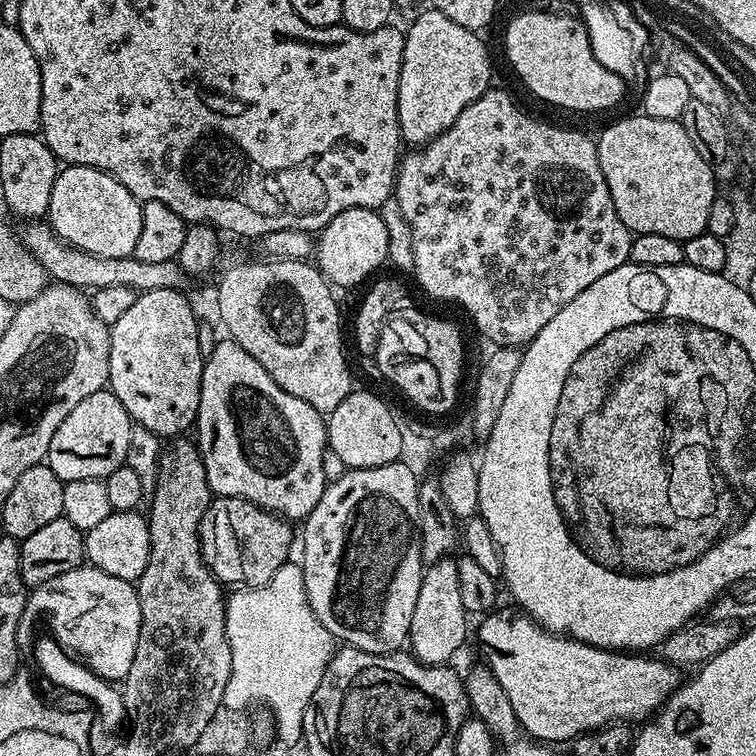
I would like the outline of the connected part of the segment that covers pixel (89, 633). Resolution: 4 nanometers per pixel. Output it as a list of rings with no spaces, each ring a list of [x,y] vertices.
[[[81,566],[42,582],[28,593],[22,618],[16,631],[16,649],[22,654],[33,651],[36,619],[48,620],[47,631],[65,649],[109,682],[123,682],[134,663],[134,650],[138,650],[138,630],[142,626],[142,606],[137,585],[131,580],[114,578],[106,570]]]

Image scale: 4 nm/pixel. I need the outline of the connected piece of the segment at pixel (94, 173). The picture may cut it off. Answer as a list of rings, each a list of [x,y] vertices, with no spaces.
[[[70,164],[57,171],[54,190],[50,190],[46,223],[76,248],[102,258],[126,258],[135,253],[138,234],[142,234],[142,204],[110,174],[90,166]]]

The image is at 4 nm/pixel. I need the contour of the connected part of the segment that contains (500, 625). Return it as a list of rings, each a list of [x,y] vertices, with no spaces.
[[[497,607],[495,610],[487,613],[483,617],[484,620],[480,624],[480,629],[475,629],[474,636],[480,639],[480,648],[484,651],[483,663],[492,669],[494,678],[498,678],[498,686],[502,686],[502,690],[506,690],[506,698],[510,698],[510,706],[514,706],[514,714],[516,721],[520,723],[521,728],[531,739],[537,742],[560,742],[556,740],[564,740],[570,742],[576,736],[582,735],[584,732],[592,732],[595,728],[602,728],[609,722],[644,722],[653,714],[659,712],[662,705],[672,696],[673,692],[680,687],[682,683],[681,669],[673,664],[668,663],[664,659],[655,658],[650,660],[646,654],[629,654],[624,650],[609,650],[607,648],[595,648],[589,644],[583,644],[581,640],[571,640],[569,636],[565,636],[558,632],[547,632],[541,624],[536,623],[531,616],[525,614],[519,607],[512,608]]]

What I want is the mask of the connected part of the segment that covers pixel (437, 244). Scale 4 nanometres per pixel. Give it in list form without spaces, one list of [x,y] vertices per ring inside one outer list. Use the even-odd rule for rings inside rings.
[[[497,86],[489,87],[487,92],[482,93],[474,102],[470,102],[470,106],[466,106],[466,110],[462,110],[462,114],[458,114],[458,118],[448,129],[442,134],[438,134],[434,139],[428,141],[423,146],[413,147],[411,150],[405,151],[400,157],[400,167],[396,169],[396,186],[394,189],[394,198],[398,202],[398,206],[402,210],[402,218],[406,218],[406,226],[410,226],[410,238],[414,242],[414,266],[411,275],[416,276],[416,280],[420,283],[420,288],[428,296],[433,296],[436,300],[449,300],[452,304],[461,304],[466,311],[472,315],[472,320],[476,323],[476,328],[488,340],[493,340],[493,345],[513,345],[527,346],[530,341],[538,334],[538,330],[542,330],[542,326],[546,326],[546,322],[550,322],[550,318],[554,318],[554,314],[558,314],[558,310],[562,310],[562,306],[566,306],[566,302],[574,302],[574,298],[578,298],[578,294],[582,294],[582,290],[586,290],[586,286],[594,286],[594,282],[598,282],[598,278],[603,278],[605,274],[610,274],[610,270],[618,270],[618,266],[629,263],[628,255],[630,254],[630,246],[634,233],[622,222],[622,218],[618,218],[618,210],[614,210],[614,198],[610,198],[610,190],[606,186],[606,178],[602,178],[602,166],[598,166],[598,150],[596,149],[596,140],[591,135],[577,130],[575,127],[559,128],[556,124],[547,124],[544,120],[535,120],[528,112],[523,112],[518,105],[512,101],[512,96],[508,92],[503,92]]]

